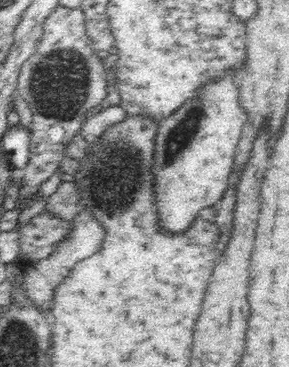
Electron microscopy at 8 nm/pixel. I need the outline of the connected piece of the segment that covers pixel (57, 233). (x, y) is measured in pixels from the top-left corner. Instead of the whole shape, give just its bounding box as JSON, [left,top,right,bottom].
[18,211,71,262]

